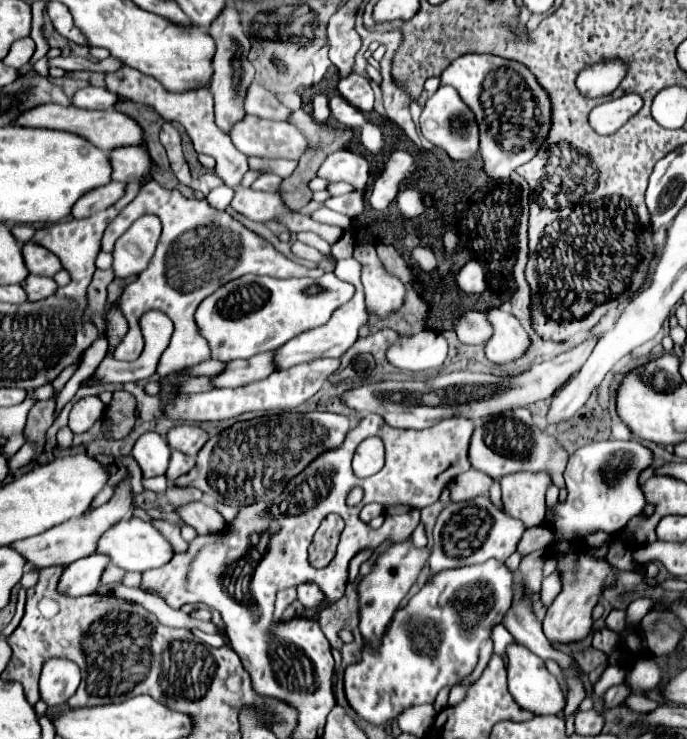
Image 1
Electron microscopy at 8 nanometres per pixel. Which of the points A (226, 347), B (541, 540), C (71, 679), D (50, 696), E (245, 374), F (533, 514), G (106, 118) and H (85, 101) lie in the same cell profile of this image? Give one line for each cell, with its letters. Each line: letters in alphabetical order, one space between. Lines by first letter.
A
B
C D
E
F
G
H

